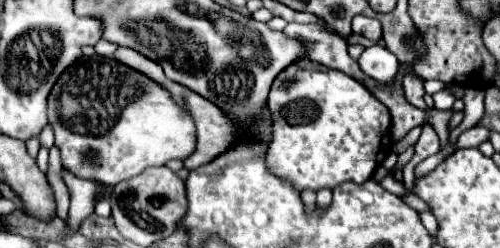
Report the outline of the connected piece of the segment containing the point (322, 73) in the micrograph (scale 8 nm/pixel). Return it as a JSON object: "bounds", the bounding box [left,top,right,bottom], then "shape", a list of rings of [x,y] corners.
{"bounds":[265,62,391,192],"shape":[[[293,62],[275,78],[267,104],[273,118],[273,142],[265,156],[267,170],[287,180],[297,192],[333,190],[341,182],[363,184],[391,148],[389,110],[361,82],[323,64]]]}

